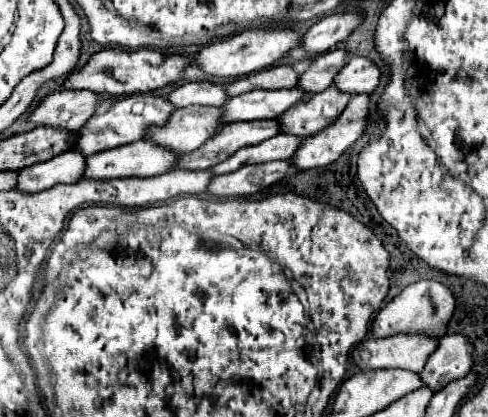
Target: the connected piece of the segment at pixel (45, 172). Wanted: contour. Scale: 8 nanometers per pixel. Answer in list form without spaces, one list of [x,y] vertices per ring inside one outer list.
[[[75,149],[65,151],[63,155],[57,155],[55,159],[49,159],[47,163],[25,167],[19,173],[17,191],[37,193],[59,183],[77,183],[83,177],[83,167],[87,167],[83,153]]]

